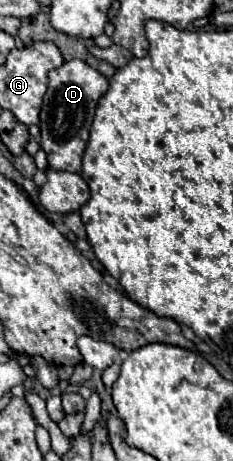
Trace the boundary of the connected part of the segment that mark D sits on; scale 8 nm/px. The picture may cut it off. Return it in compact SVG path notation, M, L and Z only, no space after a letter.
M69 60L61 68L49 72L49 88L41 108L41 148L47 152L47 162L55 170L79 172L81 156L89 140L89 128L97 108L97 100L107 92L107 78L85 64L83 60Z

